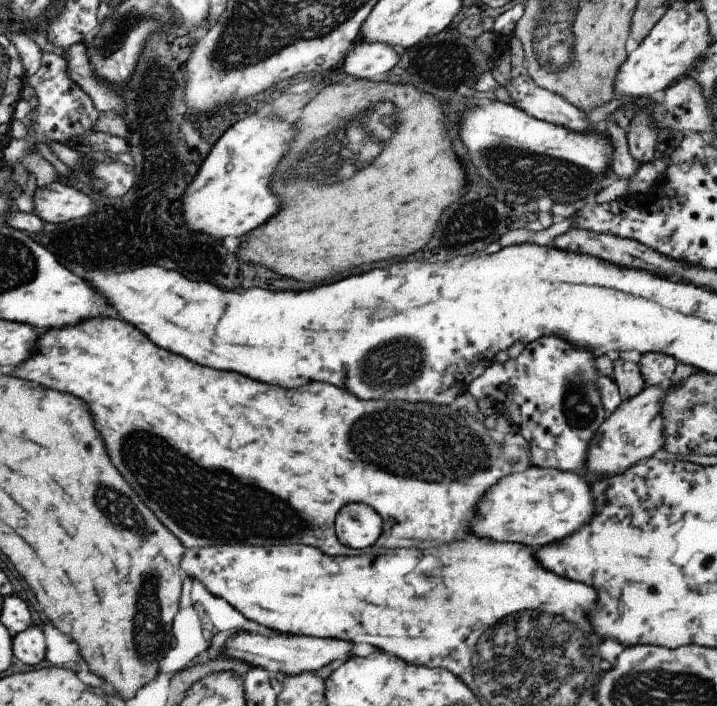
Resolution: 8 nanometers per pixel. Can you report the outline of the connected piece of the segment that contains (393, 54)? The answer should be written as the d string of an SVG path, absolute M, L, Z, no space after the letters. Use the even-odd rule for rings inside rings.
M359 41L348 52L341 68L348 76L375 82L383 79L398 64L400 55L401 50L390 44Z

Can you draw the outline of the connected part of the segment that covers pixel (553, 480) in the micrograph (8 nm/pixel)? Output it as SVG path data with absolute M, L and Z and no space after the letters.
M530 465L527 470L512 472L512 474L504 476L498 484L494 484L482 496L482 500L476 506L476 516L470 524L470 528L472 528L472 534L480 536L480 538L488 536L490 540L498 540L498 542L544 546L544 544L570 537L570 534L574 534L584 524L588 524L594 514L596 514L595 496L591 483L586 482L583 475Z

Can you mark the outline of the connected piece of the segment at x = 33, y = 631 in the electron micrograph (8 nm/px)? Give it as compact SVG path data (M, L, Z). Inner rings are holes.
M38 624L13 636L12 652L17 660L31 668L46 658L46 640Z

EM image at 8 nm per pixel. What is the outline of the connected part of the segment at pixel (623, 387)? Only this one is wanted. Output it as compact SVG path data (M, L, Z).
M613 356L614 372L612 380L619 389L621 402L638 396L646 387L639 366L624 358Z

